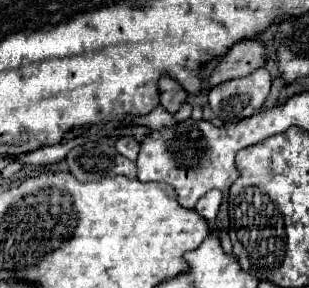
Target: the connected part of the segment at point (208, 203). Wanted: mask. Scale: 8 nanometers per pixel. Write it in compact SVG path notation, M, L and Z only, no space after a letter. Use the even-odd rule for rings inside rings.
M210 190L210 192L206 192L206 194L196 202L194 210L196 210L204 220L214 220L216 214L218 214L220 202L222 202L222 192L220 192L220 190Z

